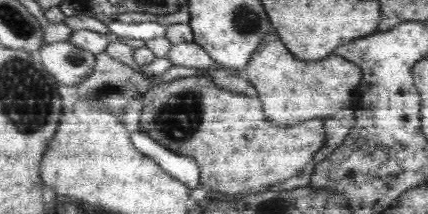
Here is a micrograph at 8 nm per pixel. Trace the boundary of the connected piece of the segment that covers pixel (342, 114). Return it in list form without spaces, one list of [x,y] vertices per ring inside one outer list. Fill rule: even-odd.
[[[351,106],[341,108],[337,114],[329,117],[324,122],[326,141],[313,157],[315,164],[327,160],[350,133],[350,130],[355,124],[354,109]]]

